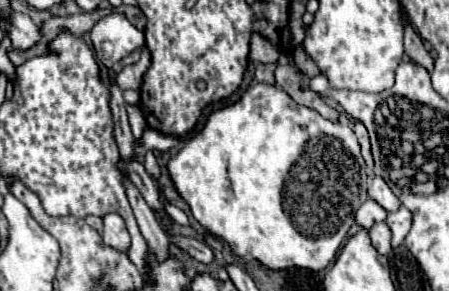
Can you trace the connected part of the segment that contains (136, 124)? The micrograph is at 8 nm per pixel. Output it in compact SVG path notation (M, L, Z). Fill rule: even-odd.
M127 104L126 111L133 136L135 139L140 139L147 126L144 114L139 113L136 105Z

